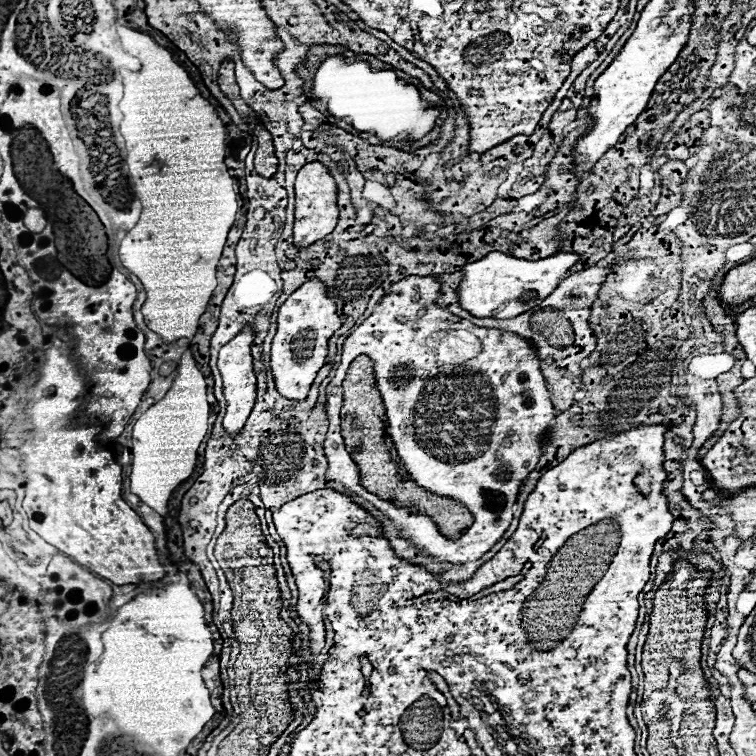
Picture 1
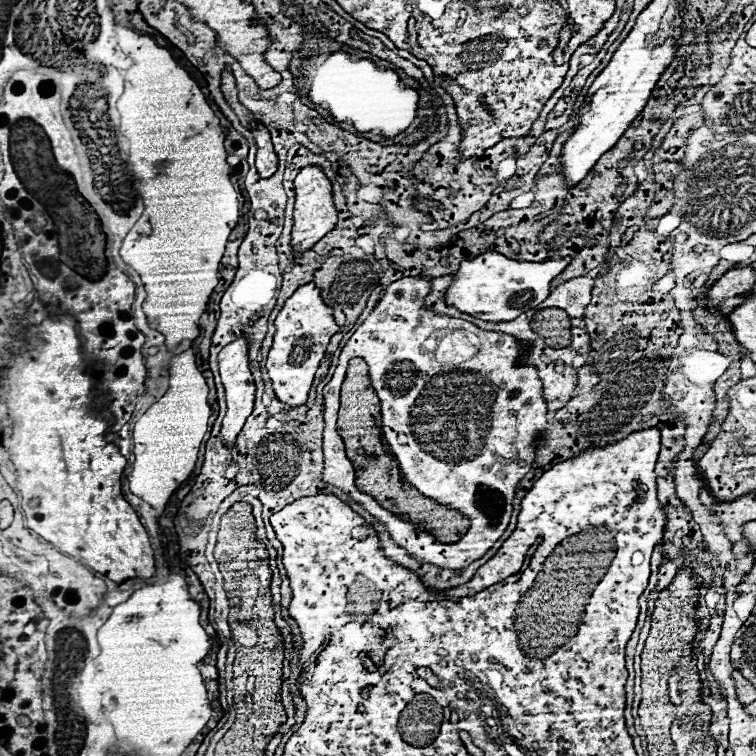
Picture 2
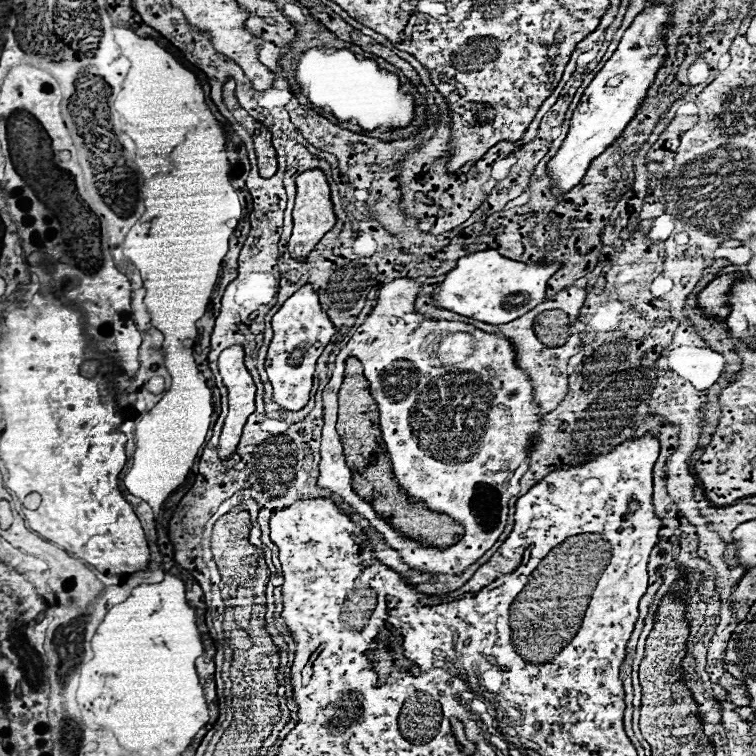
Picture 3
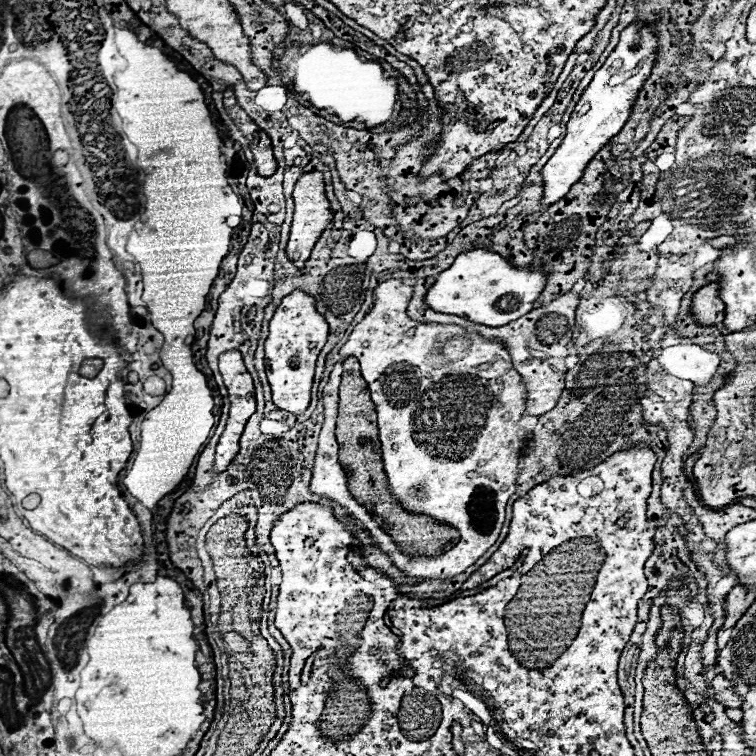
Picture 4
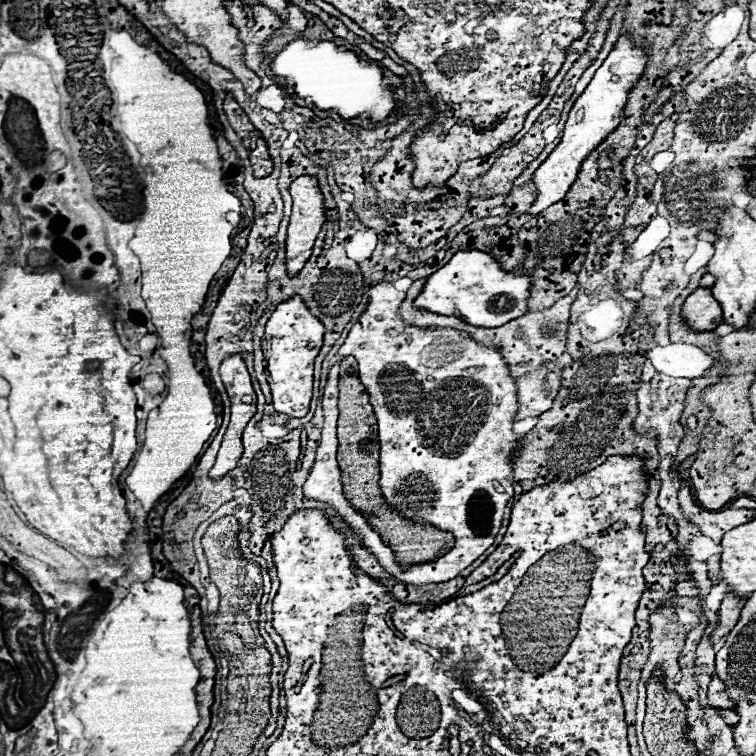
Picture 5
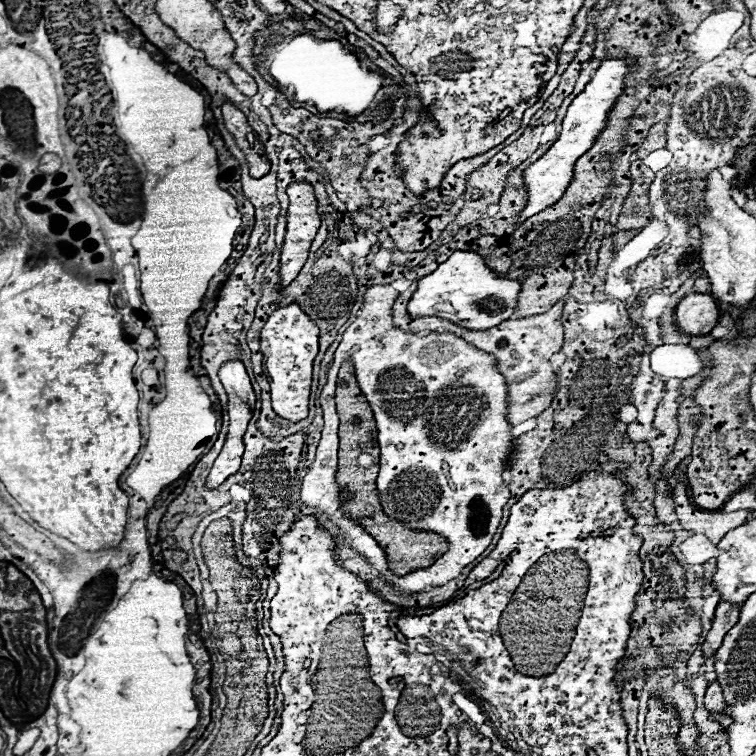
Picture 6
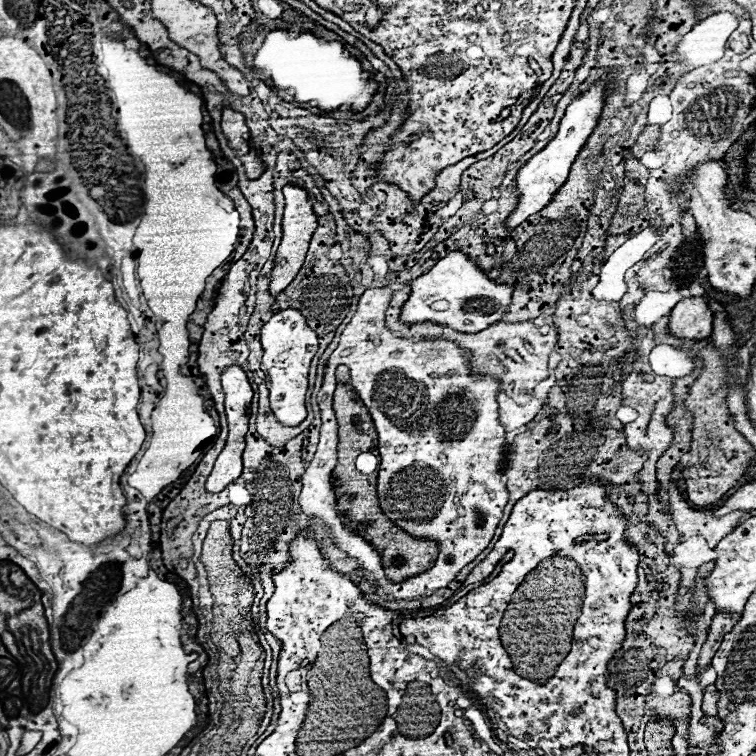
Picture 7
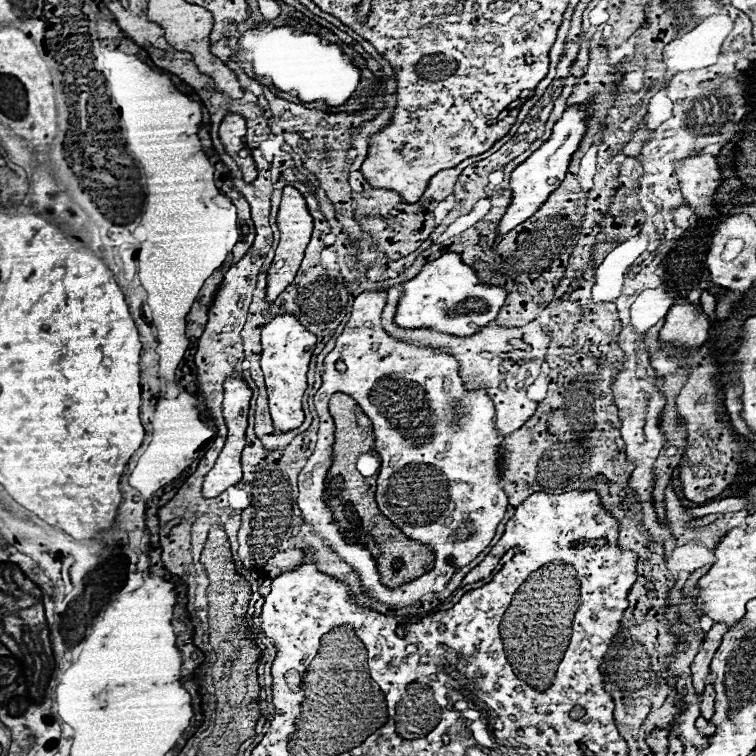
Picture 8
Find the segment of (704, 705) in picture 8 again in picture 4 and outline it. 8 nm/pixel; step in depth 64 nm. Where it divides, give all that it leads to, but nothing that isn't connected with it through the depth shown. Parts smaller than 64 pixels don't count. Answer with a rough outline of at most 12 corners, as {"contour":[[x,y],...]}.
{"contour":[[720,674],[712,680],[712,700],[740,708],[734,686]]}

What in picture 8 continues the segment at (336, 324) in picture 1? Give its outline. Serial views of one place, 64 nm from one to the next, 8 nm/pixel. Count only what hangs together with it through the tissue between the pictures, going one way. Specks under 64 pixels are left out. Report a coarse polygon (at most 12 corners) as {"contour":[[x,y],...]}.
{"contour":[[296,316],[262,328],[262,372],[278,432],[304,422],[316,336]]}

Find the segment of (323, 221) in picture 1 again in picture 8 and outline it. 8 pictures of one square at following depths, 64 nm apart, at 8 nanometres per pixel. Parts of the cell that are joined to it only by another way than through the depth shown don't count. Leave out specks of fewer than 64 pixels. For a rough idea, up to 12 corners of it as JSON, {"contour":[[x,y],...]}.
{"contour":[[282,192],[266,300],[296,278],[312,228],[302,194]]}

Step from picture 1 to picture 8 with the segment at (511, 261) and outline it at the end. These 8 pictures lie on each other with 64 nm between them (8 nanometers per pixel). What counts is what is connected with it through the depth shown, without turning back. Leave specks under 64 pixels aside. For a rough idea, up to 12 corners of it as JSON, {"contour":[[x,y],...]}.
{"contour":[[446,252],[402,284],[394,322],[468,338],[504,288]]}

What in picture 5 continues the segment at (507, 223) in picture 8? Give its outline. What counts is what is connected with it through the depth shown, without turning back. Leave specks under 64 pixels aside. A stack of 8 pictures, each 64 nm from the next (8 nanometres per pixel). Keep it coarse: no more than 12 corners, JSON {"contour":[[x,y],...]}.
{"contour":[[626,36],[574,102],[532,174],[530,216],[560,202],[620,124],[648,56]]}

